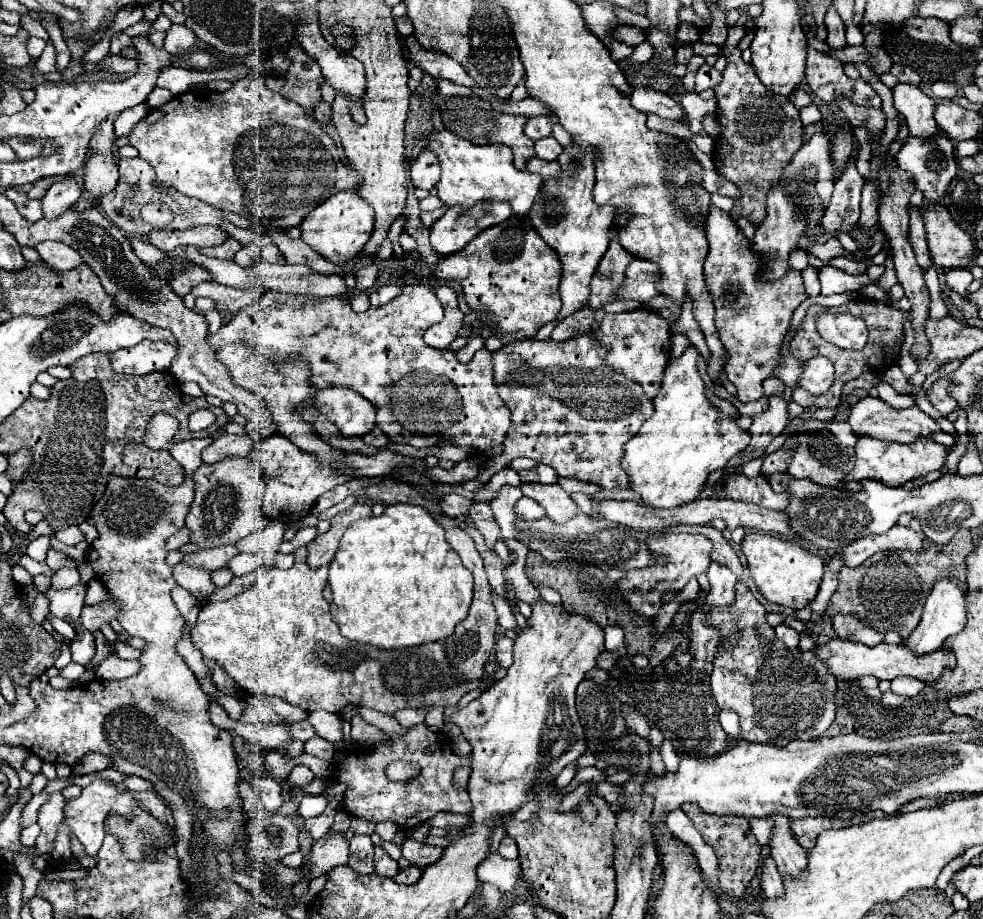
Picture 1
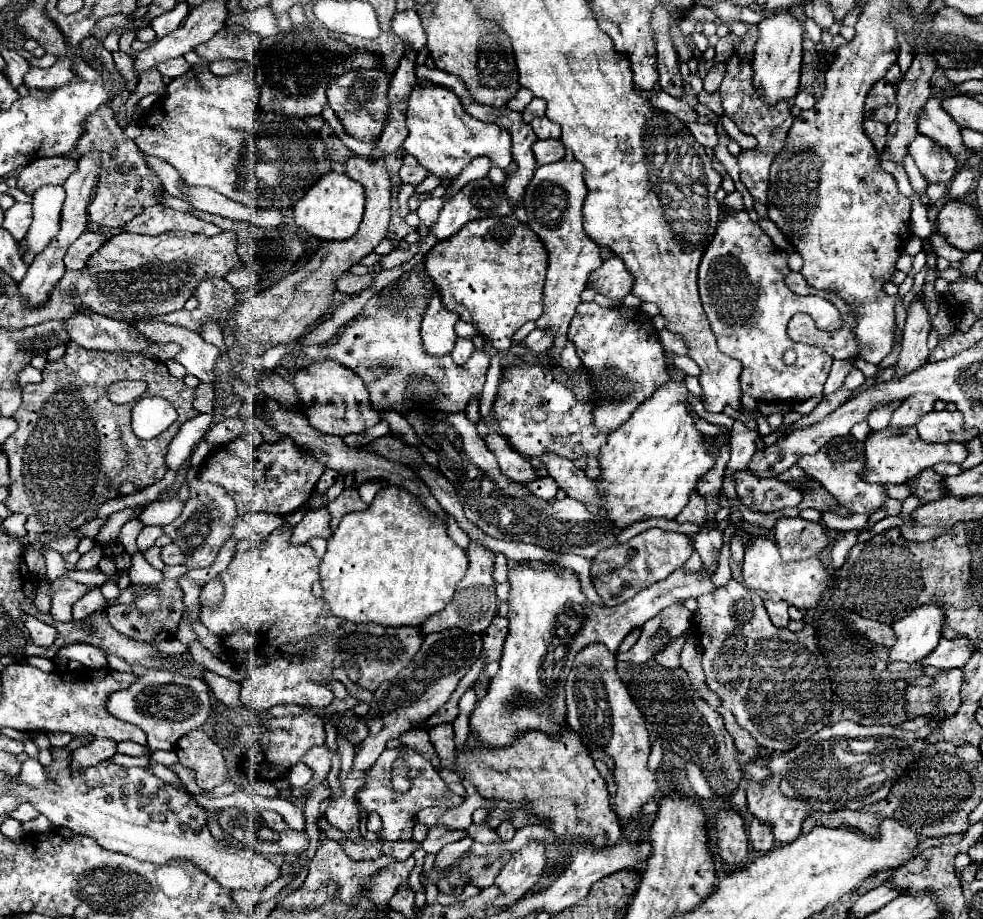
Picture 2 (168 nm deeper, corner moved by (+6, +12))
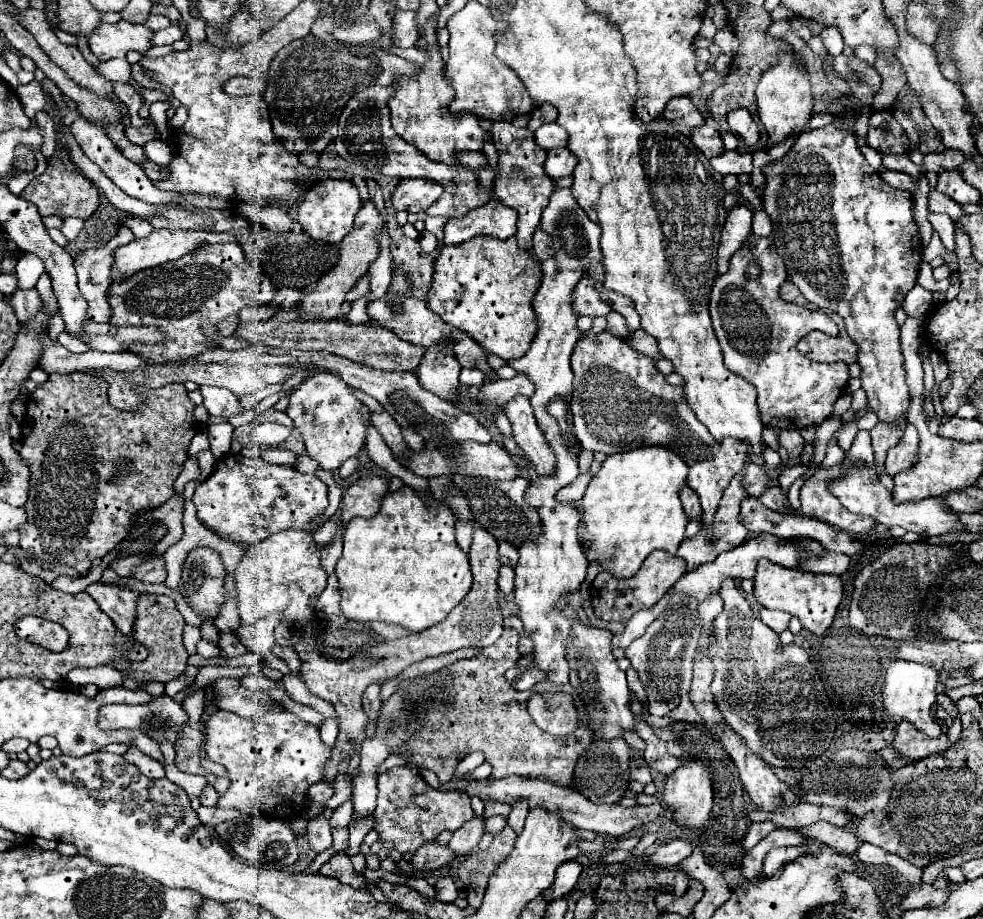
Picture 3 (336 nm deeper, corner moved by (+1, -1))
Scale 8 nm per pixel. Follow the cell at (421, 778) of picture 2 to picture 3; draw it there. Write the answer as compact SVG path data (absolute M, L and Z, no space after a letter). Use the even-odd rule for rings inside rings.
M398 766L378 776L378 806L376 806L376 832L380 834L380 840L392 840L398 852L416 852L424 842L436 840L436 836L442 830L458 830L466 820L474 816L470 808L470 796L466 792L458 790L434 790L430 788L410 766Z

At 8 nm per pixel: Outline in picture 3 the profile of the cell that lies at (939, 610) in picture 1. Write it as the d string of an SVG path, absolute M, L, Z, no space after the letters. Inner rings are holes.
M906 660L891 662L886 668L884 688L882 688L884 712L892 718L900 718L914 724L916 730L922 730L930 738L938 738L940 724L930 718L930 708L936 704L936 686L938 686L938 672L932 666Z

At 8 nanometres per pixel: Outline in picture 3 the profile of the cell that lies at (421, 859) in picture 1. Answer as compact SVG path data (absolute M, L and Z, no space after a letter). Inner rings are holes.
M474 816L470 822L466 822L466 826L460 826L452 834L450 850L454 850L458 856L466 856L478 846L482 834L484 834L484 816Z

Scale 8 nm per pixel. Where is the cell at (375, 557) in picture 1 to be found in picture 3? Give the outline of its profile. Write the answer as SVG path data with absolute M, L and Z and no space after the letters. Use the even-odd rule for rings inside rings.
M410 486L388 492L382 498L380 512L368 518L352 518L344 528L344 552L336 564L336 576L342 592L342 614L350 620L380 620L400 624L410 632L422 632L446 618L446 614L468 594L472 574L466 554L454 538L456 518L452 510L428 496L420 498Z

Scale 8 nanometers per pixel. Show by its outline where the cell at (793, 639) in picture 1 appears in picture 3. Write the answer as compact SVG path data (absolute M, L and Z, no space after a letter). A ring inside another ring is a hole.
M762 608L762 610L760 610L760 620L762 620L766 626L770 626L776 634L780 634L780 632L784 632L784 630L788 628L790 618L792 618L790 614L780 612L780 610L768 610L768 608Z

